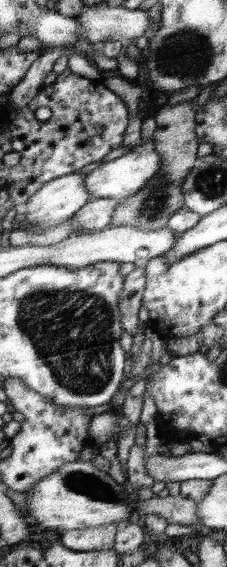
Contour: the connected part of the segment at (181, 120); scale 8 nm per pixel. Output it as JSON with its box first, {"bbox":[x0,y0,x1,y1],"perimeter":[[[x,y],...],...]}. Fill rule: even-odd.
{"bbox":[111,100,200,231],"perimeter":[[[192,100],[178,104],[161,106],[154,116],[157,129],[152,139],[154,148],[162,157],[160,173],[149,181],[143,189],[135,195],[118,202],[114,209],[111,226],[131,226],[141,231],[153,231],[168,225],[169,219],[184,205],[183,183],[184,177],[191,172],[198,162],[197,147],[200,140],[196,134],[196,107]]]}

